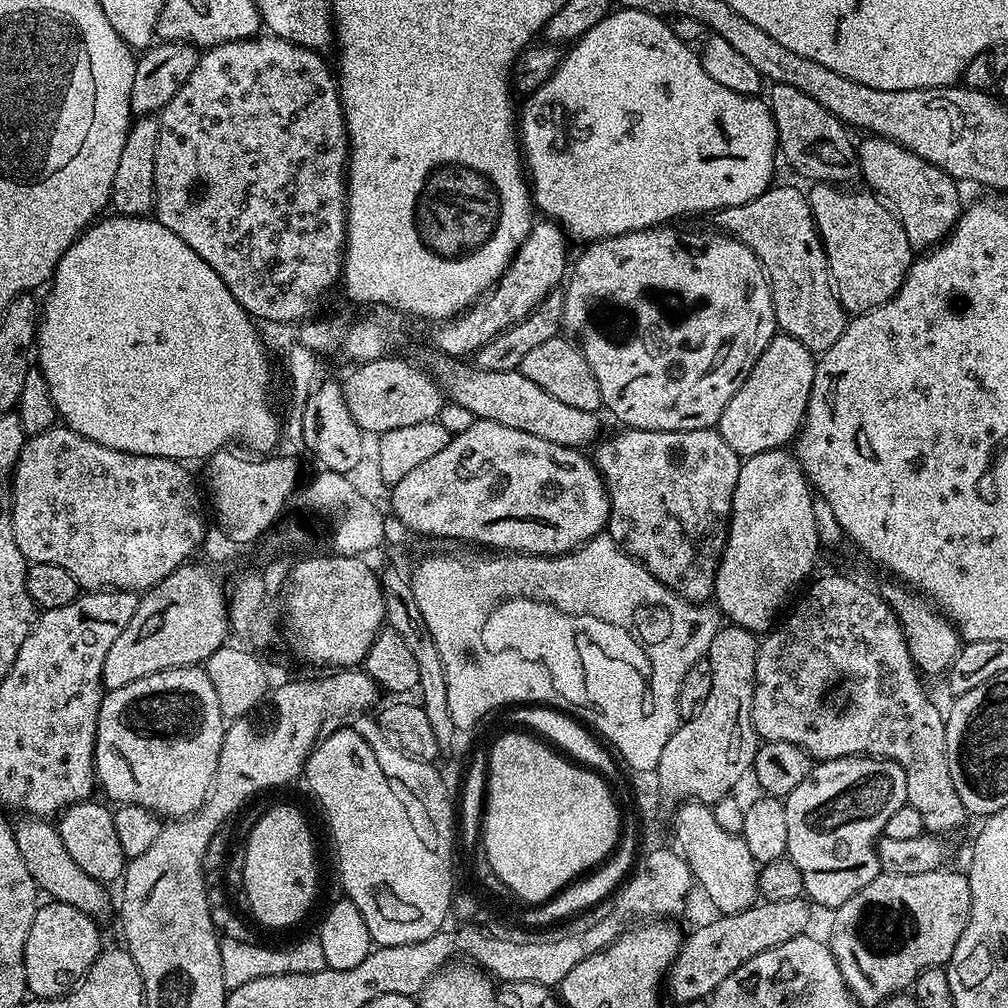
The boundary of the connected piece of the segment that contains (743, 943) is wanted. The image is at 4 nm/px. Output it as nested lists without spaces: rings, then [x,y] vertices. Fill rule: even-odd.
[[[789,898],[786,902],[764,900],[741,912],[717,915],[717,920],[712,920],[683,937],[678,954],[668,968],[667,995],[669,992],[680,1006],[711,996],[723,980],[734,974],[738,966],[742,966],[742,962],[750,962],[750,958],[774,946],[782,946],[782,942],[790,942],[805,935],[809,931],[808,923],[812,920],[811,910],[813,911],[807,899]]]

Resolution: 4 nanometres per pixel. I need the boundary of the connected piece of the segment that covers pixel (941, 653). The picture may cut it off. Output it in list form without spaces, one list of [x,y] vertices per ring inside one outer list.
[[[891,583],[879,589],[880,597],[890,605],[892,613],[900,619],[912,661],[925,677],[943,677],[962,647],[962,637],[959,631],[951,620],[937,611],[931,600],[915,590],[909,590],[903,583]]]

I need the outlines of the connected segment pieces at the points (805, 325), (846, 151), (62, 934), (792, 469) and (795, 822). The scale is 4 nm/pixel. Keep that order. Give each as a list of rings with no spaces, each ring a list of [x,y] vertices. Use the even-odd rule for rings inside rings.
[[[784,184],[781,188],[769,186],[758,198],[746,202],[742,206],[730,206],[719,213],[718,219],[725,224],[727,235],[741,240],[760,260],[764,274],[768,278],[768,287],[774,297],[774,314],[781,321],[788,320],[787,335],[792,336],[802,346],[806,346],[814,354],[825,352],[842,334],[849,322],[844,307],[836,296],[836,289],[828,274],[828,256],[824,252],[824,244],[820,233],[816,230],[816,220],[812,216],[812,208],[808,205],[808,197],[802,191]]]
[[[772,84],[772,100],[770,107],[776,123],[776,138],[782,160],[789,164],[808,182],[823,182],[833,186],[847,185],[847,180],[860,176],[858,148],[847,136],[846,126],[826,106],[818,106],[814,98],[802,94],[802,90],[794,90],[794,86]]]
[[[47,903],[36,909],[24,951],[28,992],[36,998],[55,998],[72,991],[102,951],[100,932],[93,917],[68,904]]]
[[[784,448],[766,450],[747,457],[741,463],[732,495],[732,522],[728,526],[728,541],[718,566],[714,593],[715,607],[739,628],[757,634],[767,633],[777,623],[780,607],[789,603],[788,595],[813,575],[816,551],[822,548],[814,524],[813,499],[814,492],[808,478],[791,451]]]
[[[849,754],[833,760],[819,761],[812,773],[789,796],[783,797],[786,810],[787,859],[793,860],[800,868],[804,883],[804,896],[813,905],[835,910],[847,902],[858,890],[862,890],[865,881],[858,878],[852,864],[864,875],[871,878],[881,875],[876,841],[880,839],[890,814],[908,803],[906,774],[900,764],[887,758],[877,758],[871,754]]]

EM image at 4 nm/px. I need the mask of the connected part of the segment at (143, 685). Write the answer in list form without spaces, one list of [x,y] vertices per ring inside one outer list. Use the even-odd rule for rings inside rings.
[[[193,666],[190,668],[171,668],[170,670],[162,670],[154,674],[146,674],[146,678],[138,678],[134,682],[130,682],[121,688],[111,689],[100,701],[100,713],[98,714],[98,730],[96,731],[96,766],[97,769],[104,770],[108,760],[112,760],[108,764],[108,768],[112,772],[101,771],[98,776],[98,788],[102,793],[105,792],[109,796],[109,801],[116,800],[117,805],[133,804],[134,806],[142,806],[146,810],[156,813],[161,818],[183,818],[191,816],[204,804],[204,799],[208,796],[208,792],[212,789],[214,782],[214,774],[218,770],[218,754],[222,754],[222,738],[226,721],[222,710],[218,706],[218,694],[214,694],[214,686],[210,686],[210,678],[203,667]],[[124,764],[128,767],[128,772],[120,772],[124,768]]]

